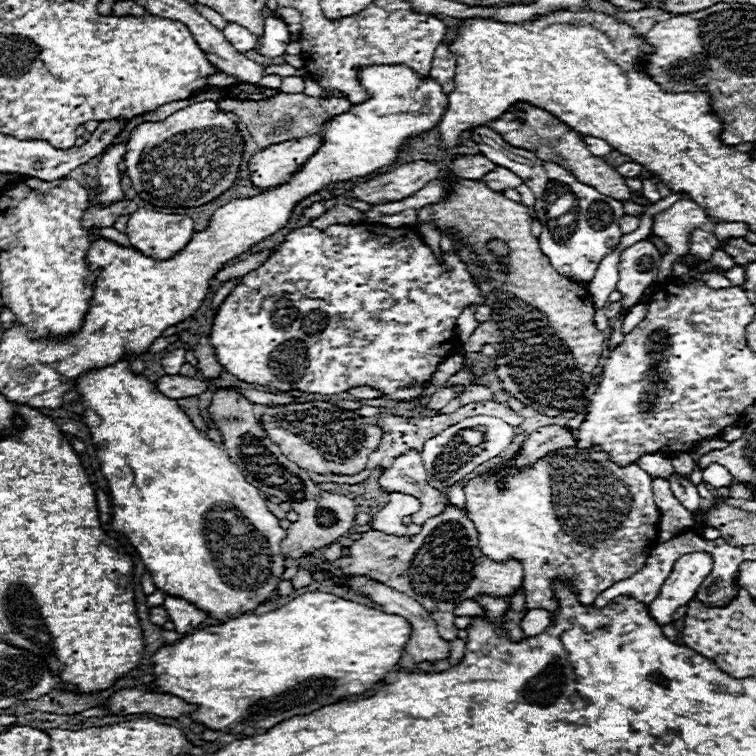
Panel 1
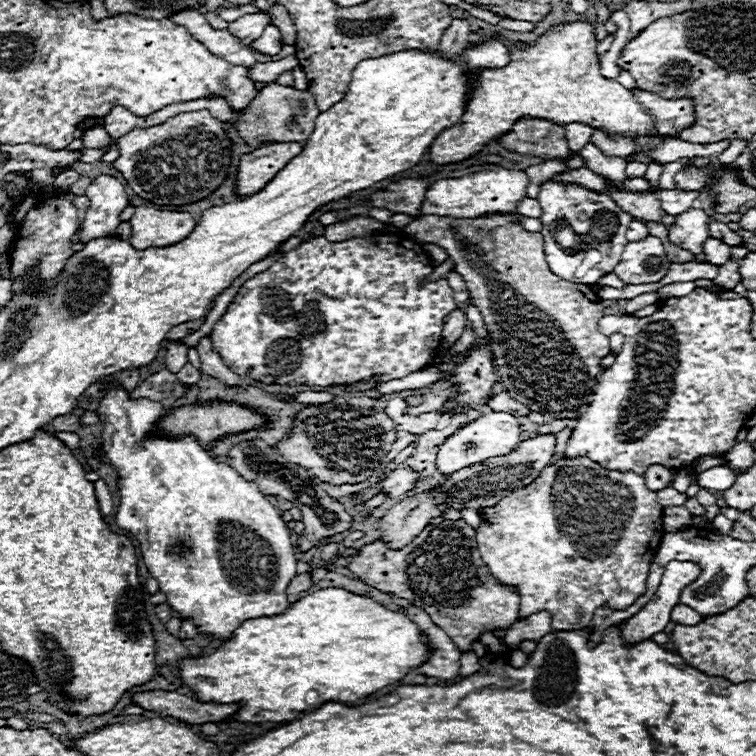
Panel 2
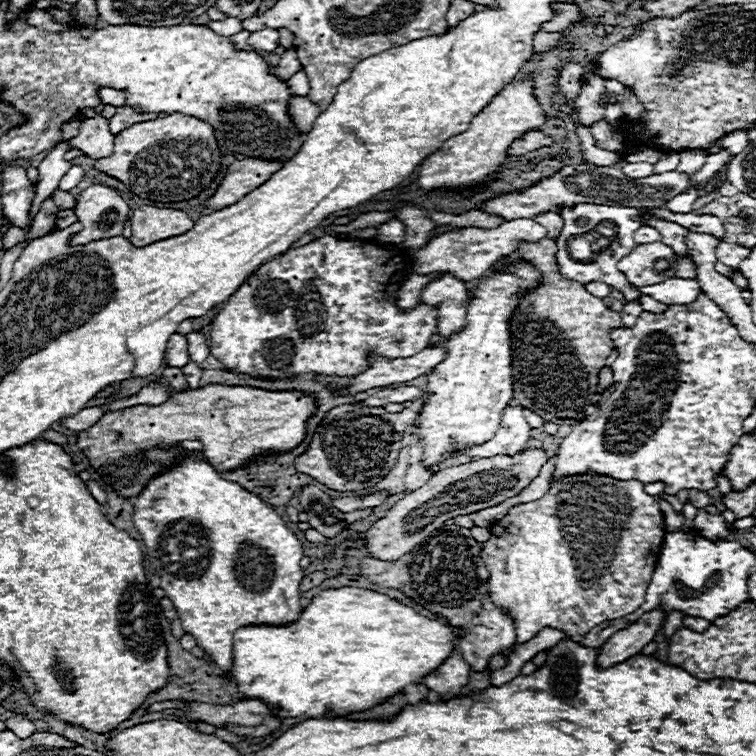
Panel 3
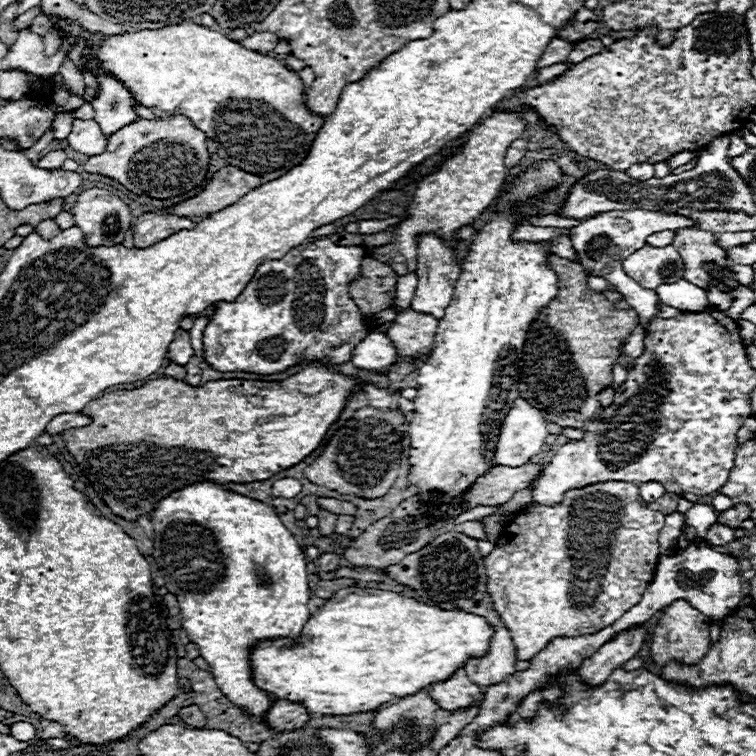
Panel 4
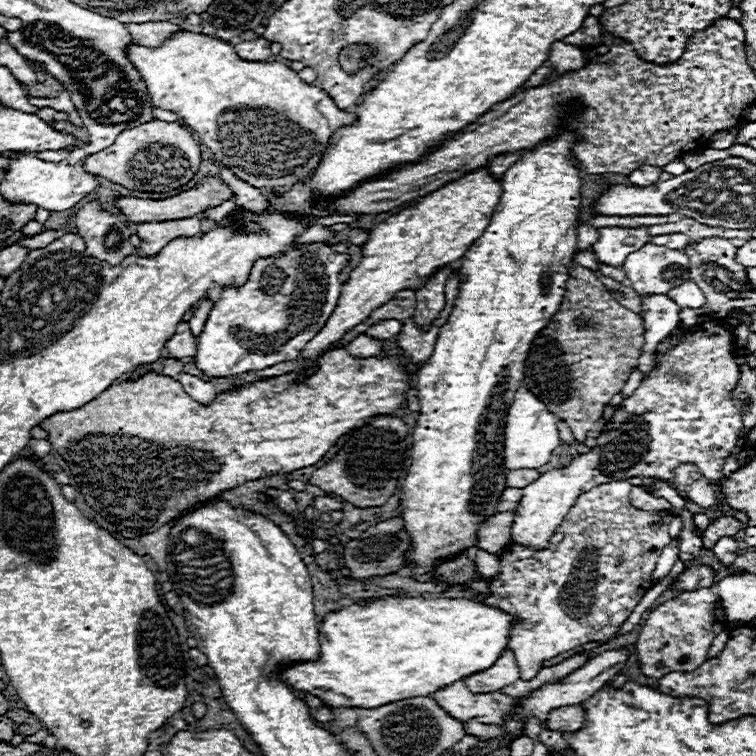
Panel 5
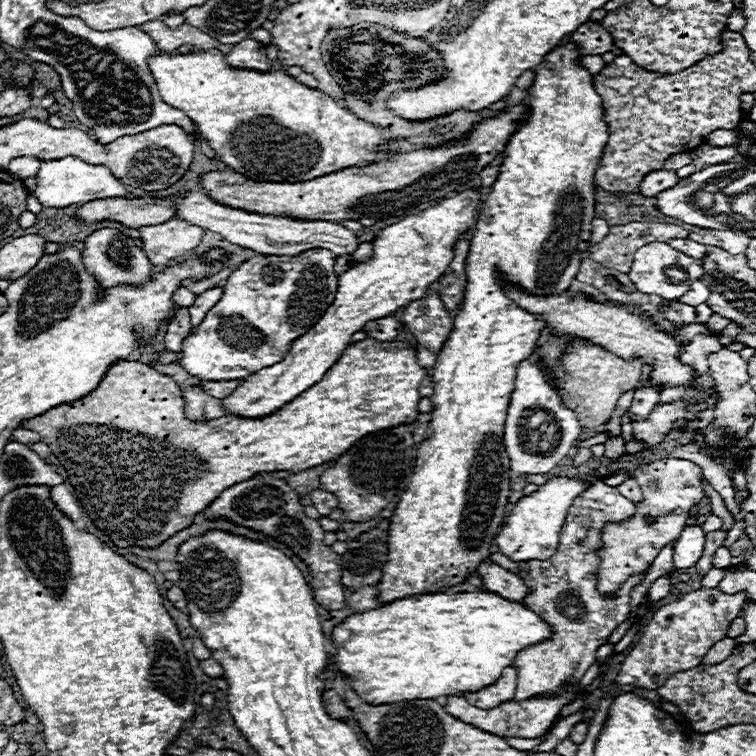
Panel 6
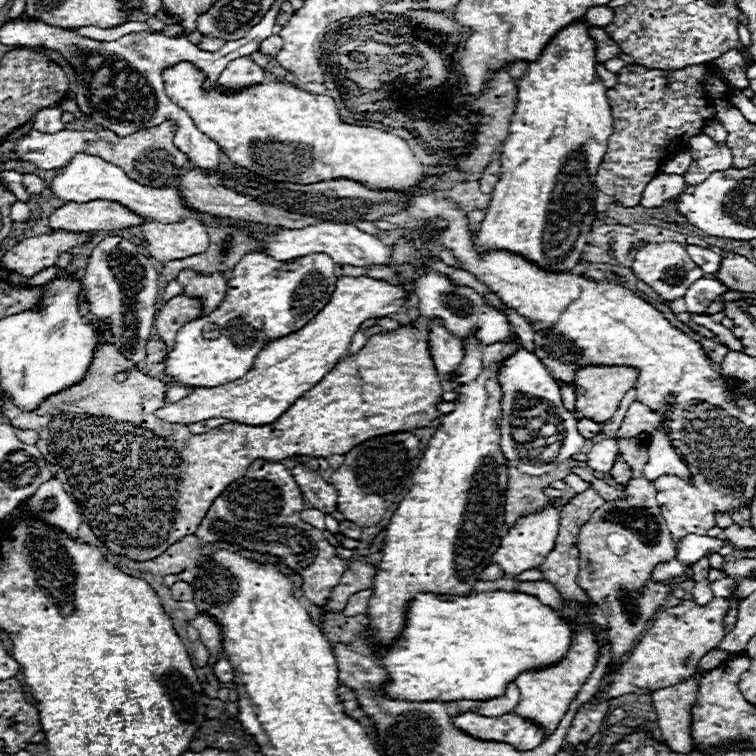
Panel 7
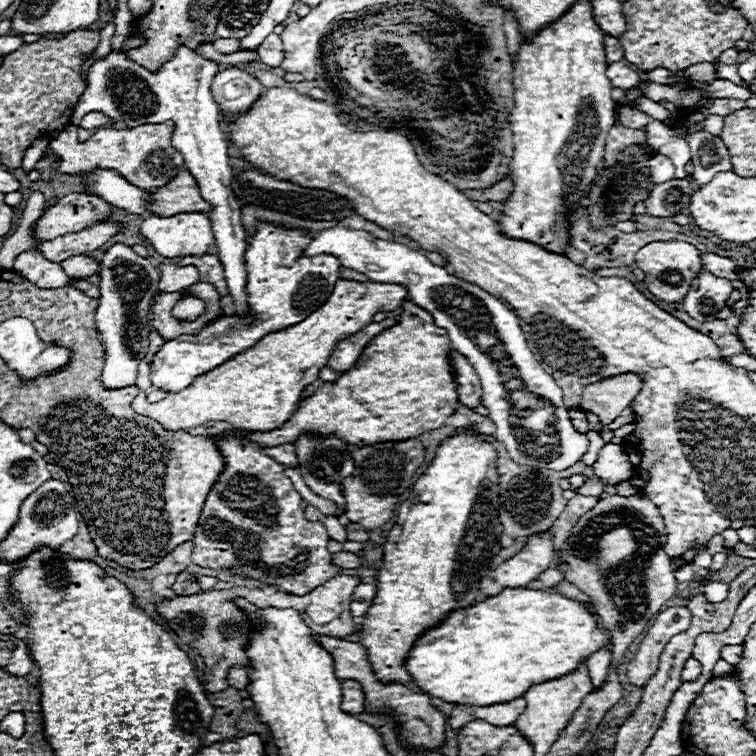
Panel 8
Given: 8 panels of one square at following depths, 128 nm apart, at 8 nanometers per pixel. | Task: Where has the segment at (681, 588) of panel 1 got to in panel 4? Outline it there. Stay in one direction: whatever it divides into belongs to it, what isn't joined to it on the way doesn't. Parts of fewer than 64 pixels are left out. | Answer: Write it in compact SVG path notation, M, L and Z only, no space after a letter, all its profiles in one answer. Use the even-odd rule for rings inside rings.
M644 628L624 630L624 632L616 634L604 646L600 646L598 652L594 652L588 660L582 662L582 666L578 668L580 680L584 680L584 684L588 684L588 686L604 684L604 680L616 668L622 668L630 658L636 656L636 652L644 644L644 638L646 638Z

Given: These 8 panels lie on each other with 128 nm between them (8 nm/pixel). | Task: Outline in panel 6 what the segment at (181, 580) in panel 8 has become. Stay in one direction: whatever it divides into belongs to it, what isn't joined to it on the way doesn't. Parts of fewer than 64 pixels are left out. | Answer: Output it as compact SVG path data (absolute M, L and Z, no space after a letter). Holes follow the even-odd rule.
M172 586L168 592L166 592L166 598L176 606L176 608L186 608L186 594L180 586Z

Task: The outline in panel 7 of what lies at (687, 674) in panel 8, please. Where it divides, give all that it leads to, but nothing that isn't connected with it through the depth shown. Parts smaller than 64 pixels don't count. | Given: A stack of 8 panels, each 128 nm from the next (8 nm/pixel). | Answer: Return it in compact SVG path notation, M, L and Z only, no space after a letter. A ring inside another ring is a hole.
M712 650L712 652L708 652L706 656L702 656L700 658L700 662L698 662L698 672L710 672L710 670L714 670L718 664L722 664L724 660L728 658L728 652L720 652L720 650ZM694 676L652 692L660 732L674 752L688 754L694 750L690 738L690 708L696 702L696 692L698 680Z

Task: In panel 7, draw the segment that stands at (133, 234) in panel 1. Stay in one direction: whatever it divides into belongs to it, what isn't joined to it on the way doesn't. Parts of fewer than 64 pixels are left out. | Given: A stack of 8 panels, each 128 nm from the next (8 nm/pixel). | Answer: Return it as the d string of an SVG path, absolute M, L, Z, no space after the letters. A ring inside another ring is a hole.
M192 216L174 224L144 222L142 238L146 240L146 250L158 262L182 260L208 248L206 226Z

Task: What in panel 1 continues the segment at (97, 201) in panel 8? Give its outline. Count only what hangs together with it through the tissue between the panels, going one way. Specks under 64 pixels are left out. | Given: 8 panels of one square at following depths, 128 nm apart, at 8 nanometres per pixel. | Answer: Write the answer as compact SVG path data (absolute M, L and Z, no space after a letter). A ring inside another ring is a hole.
M316 134L264 148L250 158L250 182L256 188L270 188L288 180L288 176L296 172L318 150L320 142L322 136Z

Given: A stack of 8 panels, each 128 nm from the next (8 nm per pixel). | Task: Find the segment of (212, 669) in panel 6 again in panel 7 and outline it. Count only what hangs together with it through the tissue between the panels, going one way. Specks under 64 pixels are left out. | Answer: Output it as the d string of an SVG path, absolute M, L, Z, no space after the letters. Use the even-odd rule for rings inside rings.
M220 660L216 666L214 666L214 672L216 672L216 678L224 684L232 682L234 680L234 672L232 672L232 666L228 660Z

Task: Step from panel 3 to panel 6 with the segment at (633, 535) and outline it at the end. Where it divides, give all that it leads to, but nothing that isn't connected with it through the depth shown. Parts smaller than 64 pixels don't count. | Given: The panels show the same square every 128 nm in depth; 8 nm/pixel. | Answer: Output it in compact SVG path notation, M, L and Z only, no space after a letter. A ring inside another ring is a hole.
M594 482L568 508L556 554L548 560L528 560L520 564L518 576L530 588L530 594L522 602L532 608L542 620L548 620L548 624L556 628L556 636L552 636L548 644L526 648L526 652L520 652L520 656L516 658L516 702L558 696L568 684L578 684L586 670L594 664L596 650L606 644L610 632L626 620L630 612L630 588L636 586L644 578L644 574L630 576L628 582L622 586L618 598L604 600L604 596L598 594L598 590L594 588L600 562L596 558L596 550L600 548L600 528L606 522L626 520L632 514L634 504L620 496L616 488Z

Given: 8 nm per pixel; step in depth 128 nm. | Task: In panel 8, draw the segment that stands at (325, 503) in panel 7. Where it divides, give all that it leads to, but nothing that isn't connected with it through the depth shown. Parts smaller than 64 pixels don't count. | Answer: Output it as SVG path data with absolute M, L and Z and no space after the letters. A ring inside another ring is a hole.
M274 446L274 448L260 448L264 454L272 456L276 462L280 464L286 464L286 466L292 466L292 468L298 468L298 462L296 462L296 454L294 454L294 446Z

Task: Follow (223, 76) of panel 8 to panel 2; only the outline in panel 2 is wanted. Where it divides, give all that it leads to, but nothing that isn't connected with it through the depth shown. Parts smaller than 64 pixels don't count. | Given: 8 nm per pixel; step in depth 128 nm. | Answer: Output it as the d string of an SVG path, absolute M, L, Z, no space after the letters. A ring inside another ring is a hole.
M268 26L264 30L264 34L260 38L256 38L256 42L252 42L252 48L260 54L268 54L268 56L274 56L282 50L282 40L280 40L280 32L276 26Z

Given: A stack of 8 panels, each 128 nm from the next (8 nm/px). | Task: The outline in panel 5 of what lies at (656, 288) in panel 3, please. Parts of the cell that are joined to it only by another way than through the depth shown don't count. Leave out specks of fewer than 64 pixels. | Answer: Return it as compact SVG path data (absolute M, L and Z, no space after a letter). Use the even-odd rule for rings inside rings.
M686 280L682 286L674 288L668 296L676 304L680 304L682 308L702 308L706 304L706 298L704 298L702 290L694 282L690 282L690 280Z

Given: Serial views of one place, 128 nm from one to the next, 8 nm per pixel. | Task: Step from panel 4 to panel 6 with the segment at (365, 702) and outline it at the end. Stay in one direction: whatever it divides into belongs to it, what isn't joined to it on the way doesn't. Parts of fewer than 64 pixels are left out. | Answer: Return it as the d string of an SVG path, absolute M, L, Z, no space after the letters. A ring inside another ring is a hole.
M438 592L438 594L410 596L410 598L394 600L386 606L380 606L370 612L352 614L352 616L348 616L346 622L336 626L332 632L334 646L338 648L338 654L336 654L338 670L344 674L350 674L356 680L356 684L354 684L356 692L360 694L362 700L366 700L370 704L386 704L386 702L402 702L402 700L434 700L438 696L456 696L456 694L466 694L466 692L478 692L478 690L494 684L500 678L502 670L514 664L518 652L522 652L526 646L532 646L532 644L538 644L538 642L544 642L550 638L552 638L552 626L548 622L544 622L536 612L524 608L524 604L520 604L520 602L506 600L494 592L458 592L458 594Z

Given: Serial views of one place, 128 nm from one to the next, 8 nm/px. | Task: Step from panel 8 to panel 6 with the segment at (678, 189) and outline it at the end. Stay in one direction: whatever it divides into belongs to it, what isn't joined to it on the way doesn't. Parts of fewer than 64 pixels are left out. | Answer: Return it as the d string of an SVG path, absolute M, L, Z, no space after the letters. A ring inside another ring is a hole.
M660 170L660 172L652 172L648 176L644 176L642 184L640 184L640 192L642 196L648 196L648 198L654 198L658 196L660 192L664 192L666 188L672 188L680 182L680 178L676 176L676 172L672 170Z

